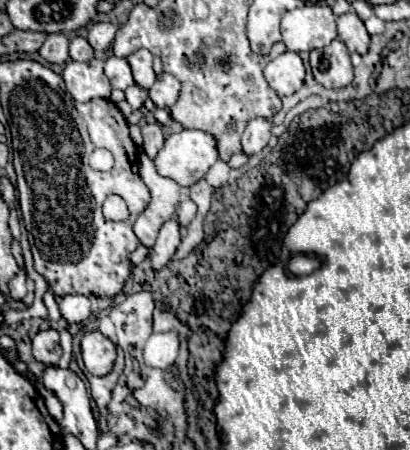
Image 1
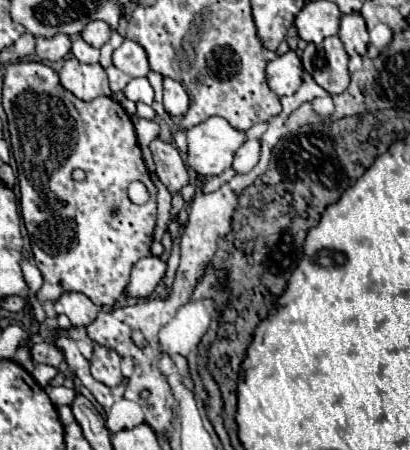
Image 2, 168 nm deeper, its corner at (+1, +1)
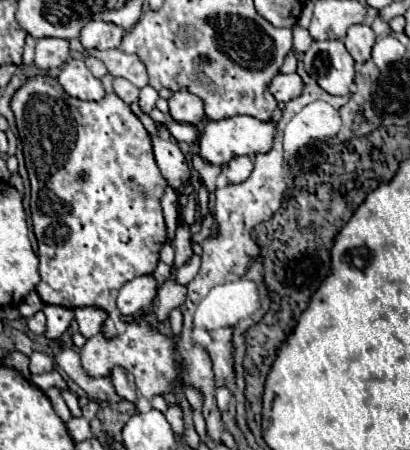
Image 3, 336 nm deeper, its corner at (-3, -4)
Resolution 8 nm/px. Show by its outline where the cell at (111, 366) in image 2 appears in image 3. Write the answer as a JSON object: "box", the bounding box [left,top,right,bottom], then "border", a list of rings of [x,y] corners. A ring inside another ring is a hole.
{"box":[110,369,138,403],"border":[[[114,369],[112,375],[110,375],[110,379],[112,379],[114,387],[116,387],[116,393],[118,393],[122,399],[136,403],[136,399],[138,399],[138,397],[136,397],[136,383],[134,383],[134,377],[132,377],[128,371],[124,371],[124,369]]]}

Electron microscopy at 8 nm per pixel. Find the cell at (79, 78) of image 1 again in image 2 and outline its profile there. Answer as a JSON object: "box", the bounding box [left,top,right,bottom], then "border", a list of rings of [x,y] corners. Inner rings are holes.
{"box":[58,58,112,100],"border":[[[68,58],[58,76],[60,84],[80,100],[112,96],[108,76],[100,64],[82,64],[76,58]]]}

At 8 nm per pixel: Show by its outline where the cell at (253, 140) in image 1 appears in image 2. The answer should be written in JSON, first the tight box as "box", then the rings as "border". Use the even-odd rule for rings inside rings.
{"box":[232,138,260,174],"border":[[[248,138],[248,140],[236,150],[232,168],[234,168],[238,174],[250,172],[250,170],[258,164],[258,158],[260,158],[260,140],[258,140],[258,138]]]}

